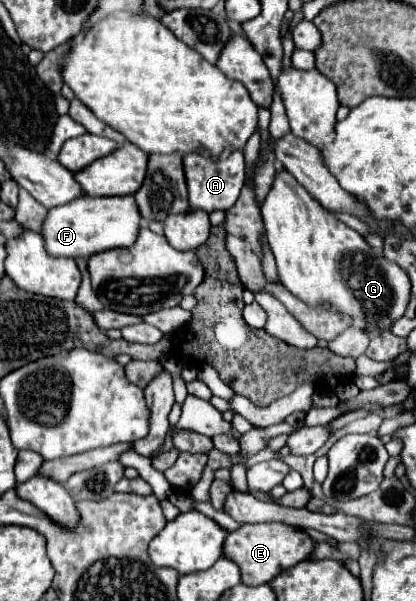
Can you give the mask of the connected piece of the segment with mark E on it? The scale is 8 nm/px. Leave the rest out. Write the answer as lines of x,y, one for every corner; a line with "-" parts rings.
247,523
227,535
223,551
225,557
233,559
241,567
243,583
261,585
269,583
275,575
293,567
295,563
305,561
315,551
315,541
305,531
287,527
283,523

